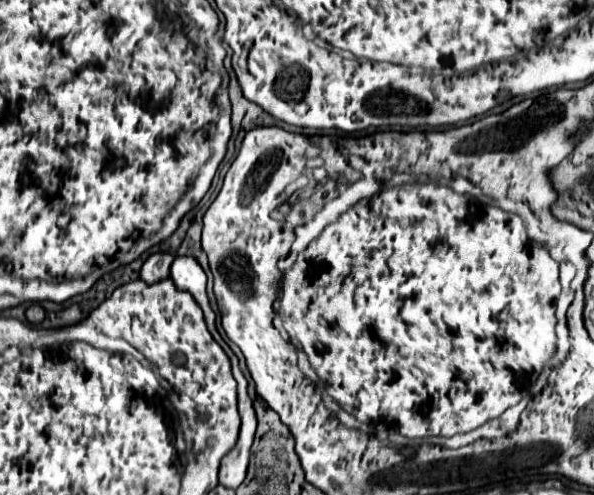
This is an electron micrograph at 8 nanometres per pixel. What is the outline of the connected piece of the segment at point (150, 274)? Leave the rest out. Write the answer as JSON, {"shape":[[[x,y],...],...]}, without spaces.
{"shape":[[[153,253],[141,267],[141,279],[147,283],[155,283],[169,277],[169,267],[173,263],[171,253]]]}

